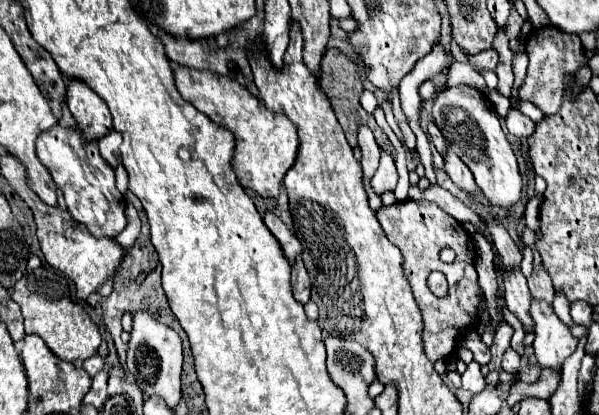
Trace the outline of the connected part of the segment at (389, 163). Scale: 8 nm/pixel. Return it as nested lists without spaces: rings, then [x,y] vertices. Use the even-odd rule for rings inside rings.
[[[382,152],[380,166],[378,166],[376,174],[372,176],[372,188],[374,188],[376,194],[382,194],[386,190],[394,190],[396,188],[396,182],[398,182],[398,174],[396,174],[394,160],[390,158],[390,154]]]

